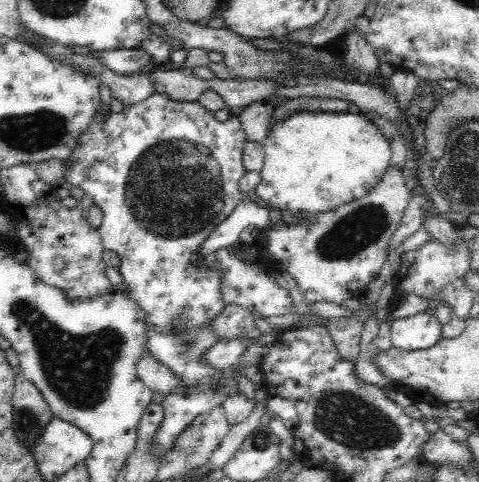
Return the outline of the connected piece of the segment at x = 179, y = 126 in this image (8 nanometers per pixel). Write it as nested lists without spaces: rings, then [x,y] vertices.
[[[153,93],[145,101],[138,103],[135,107],[124,108],[121,113],[111,113],[109,117],[105,119],[103,124],[99,124],[97,119],[91,122],[91,125],[79,136],[78,144],[70,155],[69,161],[65,163],[68,165],[66,169],[66,180],[77,187],[81,187],[85,191],[86,195],[91,195],[94,199],[94,204],[102,209],[104,213],[102,224],[98,227],[102,237],[102,244],[104,249],[111,249],[115,251],[121,259],[121,264],[118,270],[123,276],[124,282],[126,283],[126,289],[128,292],[126,296],[132,299],[135,304],[139,304],[143,310],[147,311],[147,336],[149,336],[149,343],[147,343],[148,352],[156,358],[156,361],[167,365],[167,368],[171,369],[171,372],[175,376],[181,378],[183,384],[187,386],[193,386],[193,389],[187,389],[187,391],[181,391],[177,395],[165,396],[162,402],[163,409],[165,410],[165,417],[161,422],[160,428],[155,434],[155,458],[161,459],[161,457],[170,449],[173,448],[175,441],[178,439],[177,435],[187,427],[201,413],[213,409],[215,406],[221,405],[222,401],[226,398],[225,395],[220,393],[214,393],[210,386],[214,380],[223,380],[227,377],[224,371],[214,371],[208,365],[203,364],[203,353],[207,352],[215,343],[218,343],[216,336],[210,331],[210,327],[204,327],[213,317],[216,317],[221,310],[223,305],[221,303],[221,286],[219,286],[219,270],[217,267],[212,270],[207,270],[206,267],[201,266],[197,268],[190,260],[191,253],[197,251],[197,247],[209,237],[209,234],[215,227],[217,227],[222,221],[225,221],[231,212],[242,202],[242,195],[239,191],[238,185],[241,177],[245,175],[245,168],[243,168],[242,151],[245,144],[248,142],[245,138],[245,132],[241,128],[239,123],[239,117],[227,117],[227,121],[218,121],[211,113],[207,112],[207,109],[203,108],[203,105],[197,101],[173,101],[171,98],[162,96],[161,94]]]

